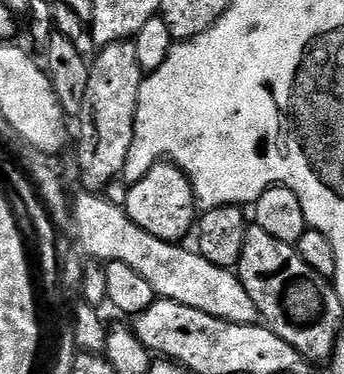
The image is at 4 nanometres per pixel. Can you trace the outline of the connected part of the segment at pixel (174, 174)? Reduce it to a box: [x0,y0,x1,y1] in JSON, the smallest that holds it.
[126,162,197,242]

